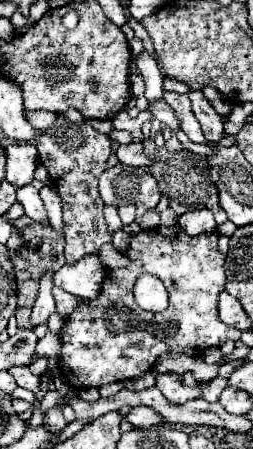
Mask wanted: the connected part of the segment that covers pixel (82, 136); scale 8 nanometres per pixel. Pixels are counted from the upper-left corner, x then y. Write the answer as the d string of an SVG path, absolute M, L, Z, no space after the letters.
M67 110L65 114L57 114L55 126L51 126L47 132L41 132L35 142L39 150L39 160L47 168L53 186L57 188L61 202L63 202L63 220L65 220L65 260L67 262L77 262L89 254L99 254L101 246L105 242L111 242L111 236L107 234L107 224L103 218L103 200L99 198L99 176L107 168L107 158L111 156L111 142L105 134L99 134L95 128L91 128L85 118L77 110Z

